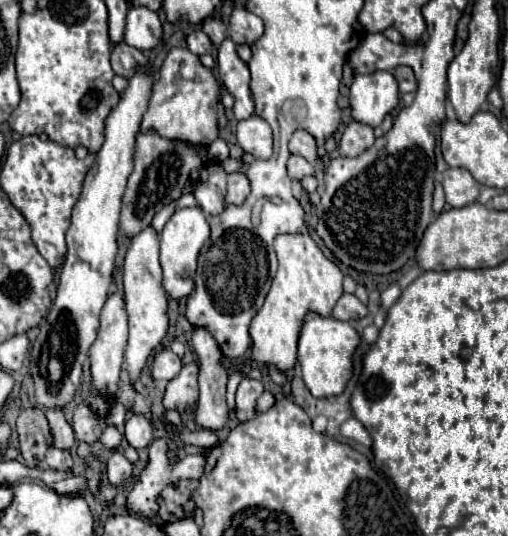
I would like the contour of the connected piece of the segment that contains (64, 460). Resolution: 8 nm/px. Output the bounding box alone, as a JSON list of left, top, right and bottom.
[45,447,73,471]

